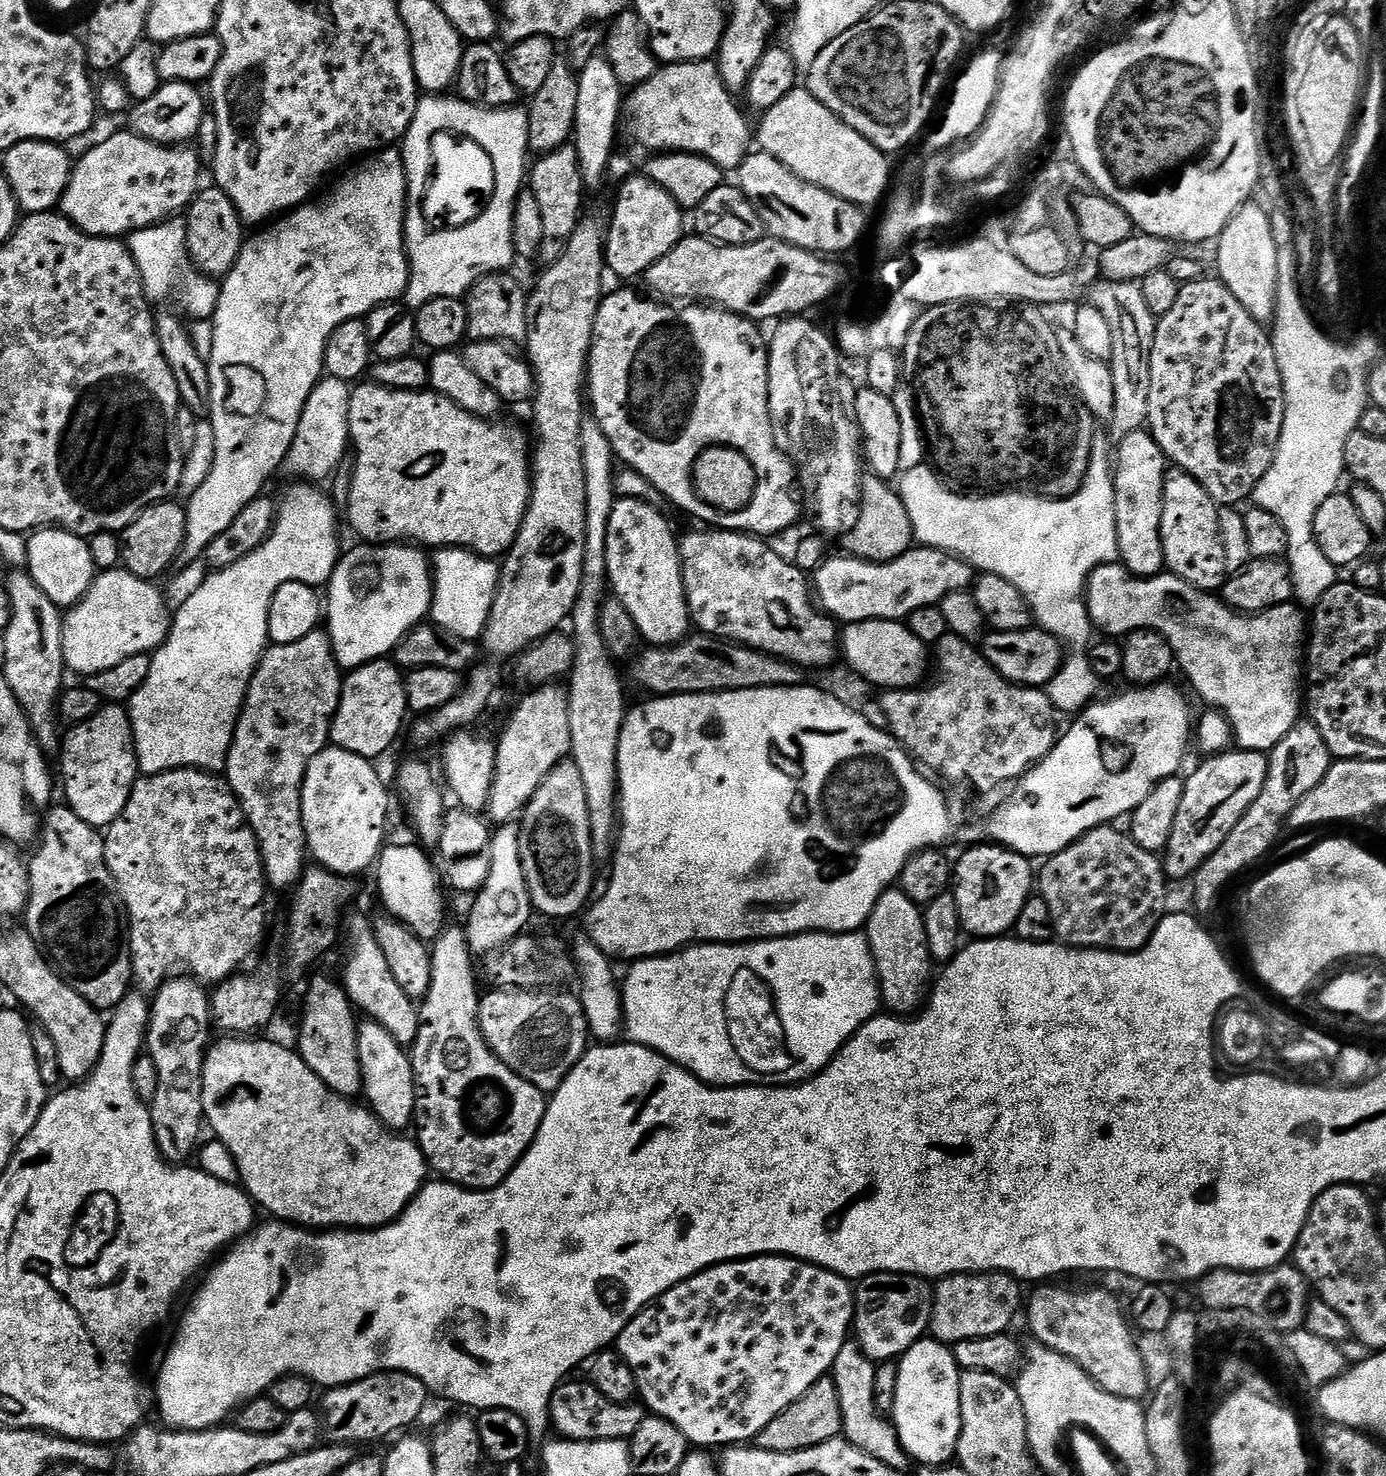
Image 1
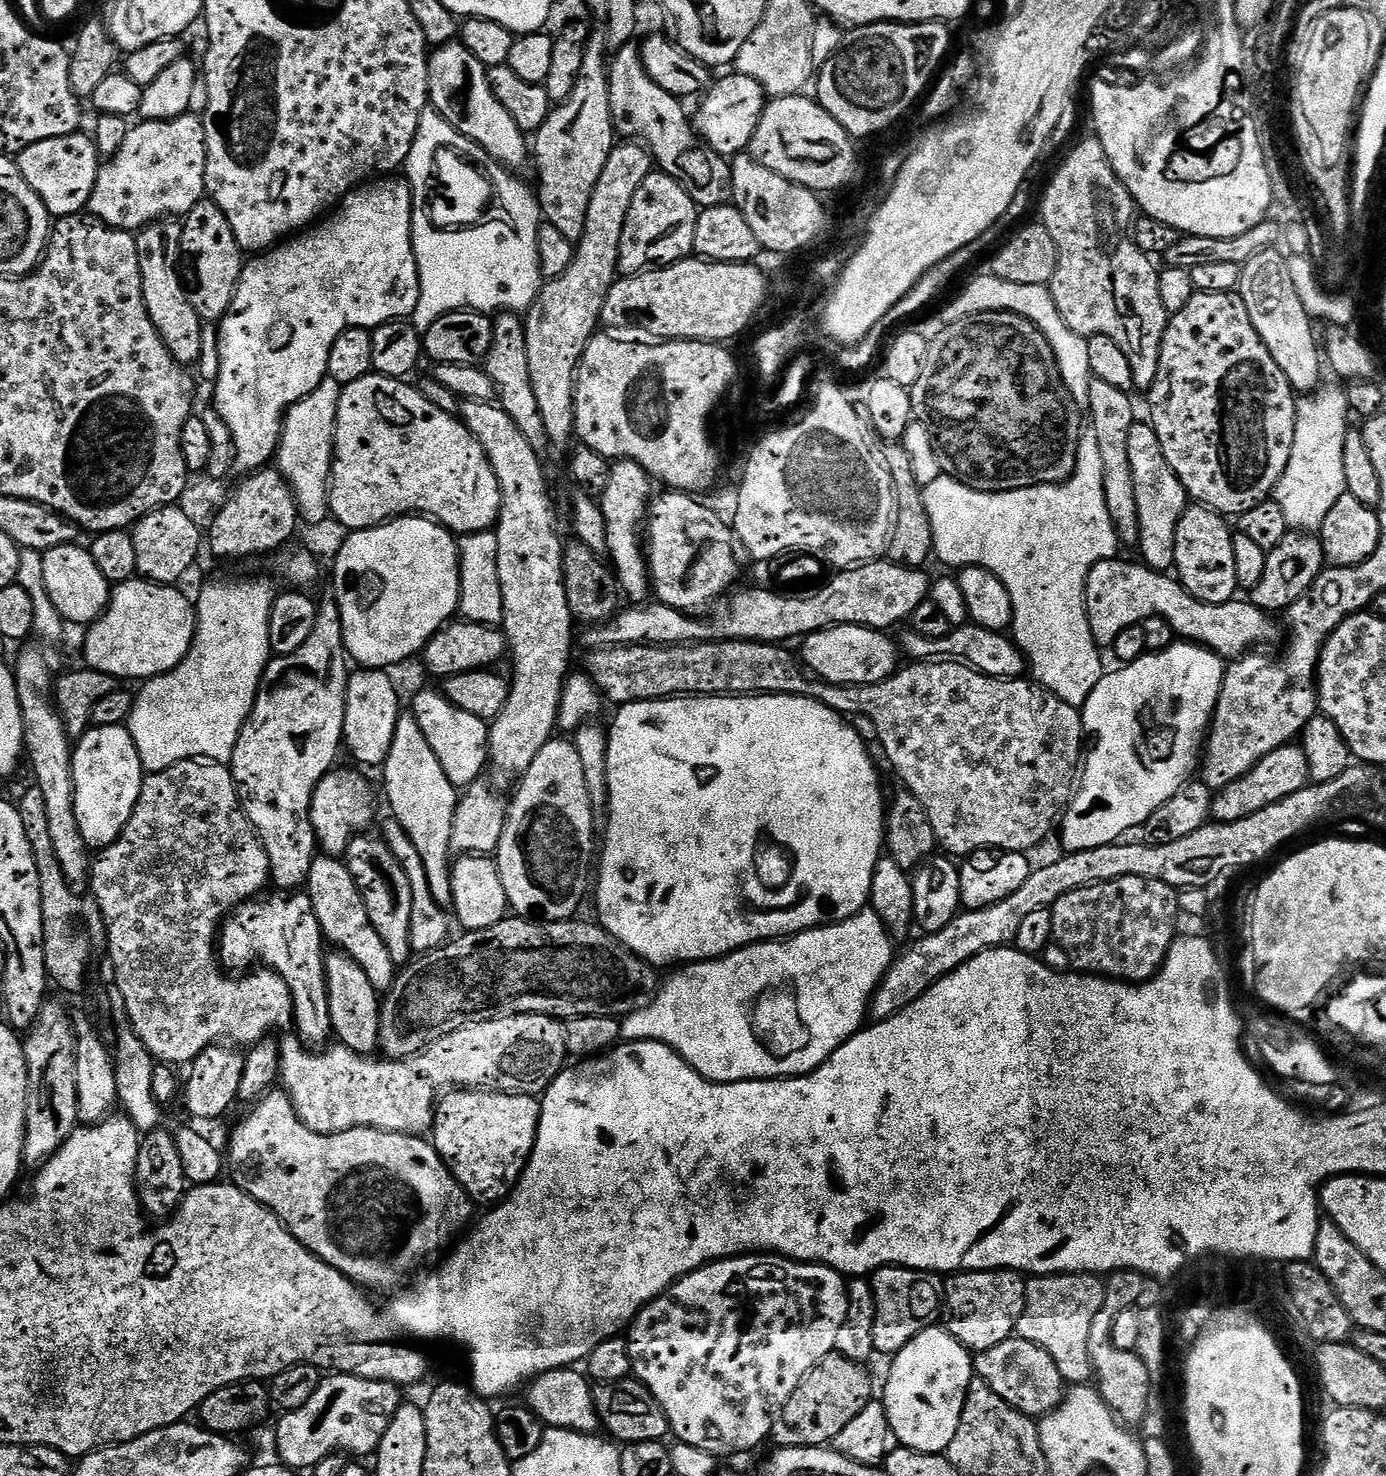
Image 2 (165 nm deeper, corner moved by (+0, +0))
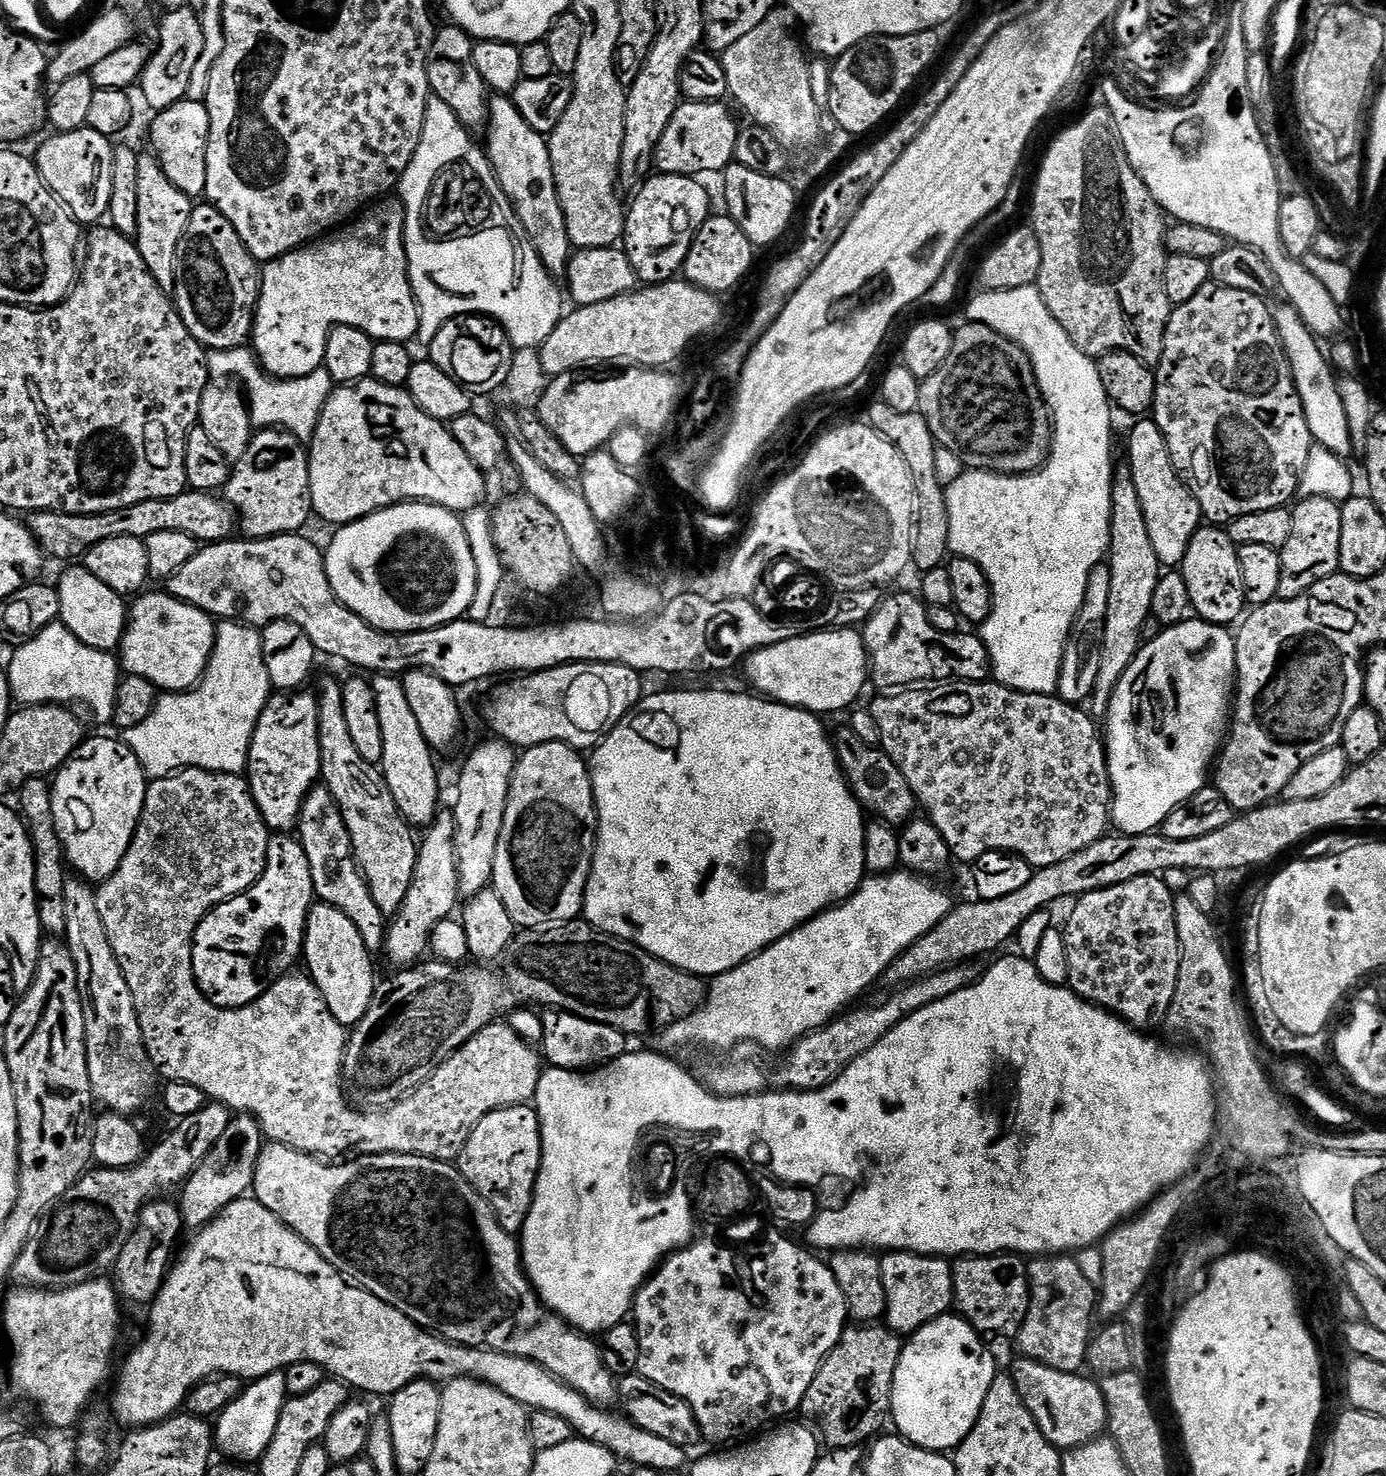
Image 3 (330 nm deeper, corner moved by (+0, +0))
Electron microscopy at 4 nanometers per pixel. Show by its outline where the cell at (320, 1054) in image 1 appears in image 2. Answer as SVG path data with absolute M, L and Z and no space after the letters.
M307 894L276 895L280 896L265 895L241 903L237 907L240 909L223 921L218 933L218 959L232 974L243 973L253 967L251 964L255 960L261 960L265 969L282 977L292 991L294 1026L300 1030L299 1039L309 1048L320 1050L334 1036L330 1020L328 979L324 969L326 941Z

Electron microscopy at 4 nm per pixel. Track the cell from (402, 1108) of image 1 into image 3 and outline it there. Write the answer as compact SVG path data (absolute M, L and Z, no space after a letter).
M313 903L308 911L308 925L304 931L303 967L307 975L318 986L322 998L326 998L326 1006L330 1006L330 1014L338 1018L345 1026L355 1026L366 1018L366 1010L370 1010L370 1002L376 993L378 975L372 965L373 953L369 952L366 942L362 942L362 934L358 934L358 926L329 904Z

